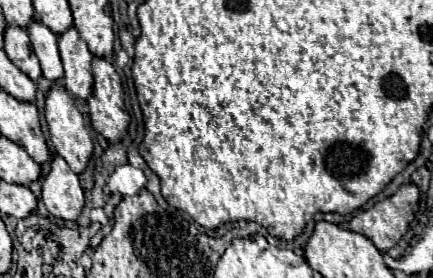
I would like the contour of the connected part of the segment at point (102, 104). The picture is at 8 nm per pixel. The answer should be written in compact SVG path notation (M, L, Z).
M92 58L92 70L94 70L94 86L92 86L92 96L86 100L90 108L90 122L96 132L100 132L108 142L120 142L126 136L130 116L124 112L124 92L122 92L122 82L120 76L116 74L114 66L106 58Z

